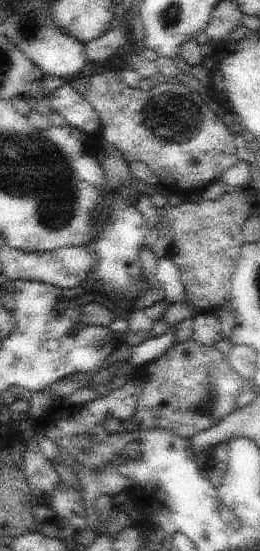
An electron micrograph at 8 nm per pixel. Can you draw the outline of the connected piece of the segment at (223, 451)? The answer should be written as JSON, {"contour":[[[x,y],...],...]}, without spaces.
{"contour":[[[218,444],[195,456],[200,473],[216,487],[222,483],[226,475],[230,451],[231,445]]]}

